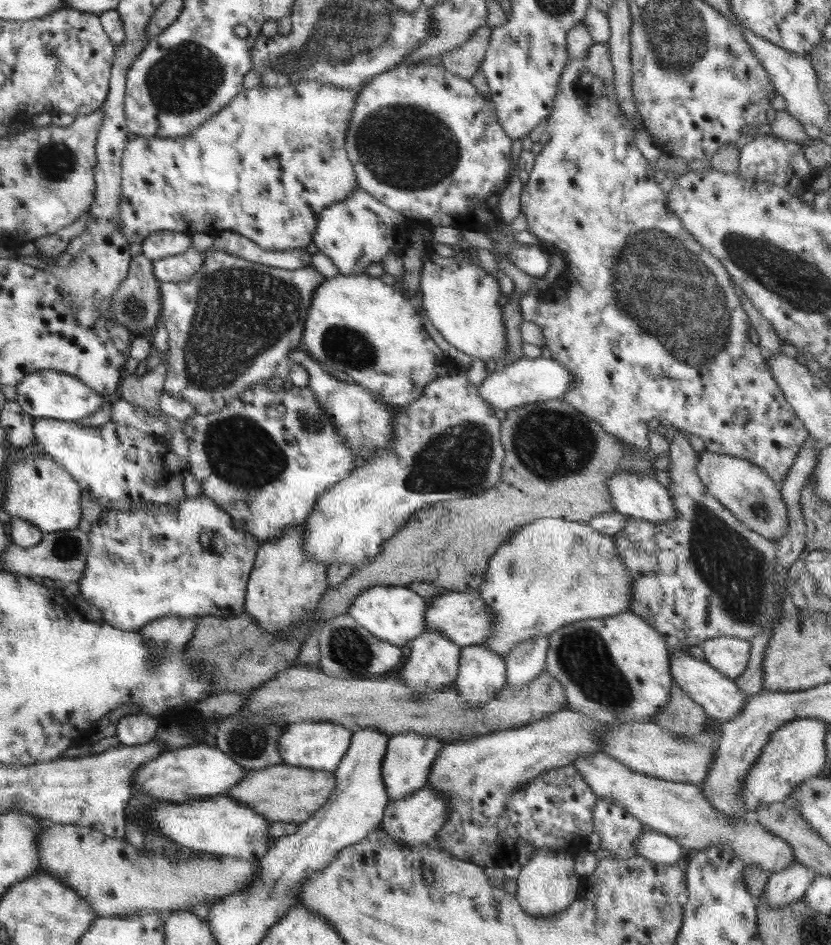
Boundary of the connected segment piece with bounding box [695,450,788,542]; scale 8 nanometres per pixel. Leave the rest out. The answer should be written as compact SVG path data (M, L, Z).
M704 450L697 454L695 467L707 492L717 498L750 530L774 542L786 534L788 509L782 500L780 486L759 465L735 456L714 454Z

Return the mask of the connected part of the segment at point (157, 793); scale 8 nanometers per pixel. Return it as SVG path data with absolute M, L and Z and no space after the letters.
M192 744L171 751L167 750L156 760L142 764L138 768L133 791L134 793L142 792L167 802L184 803L196 798L226 795L253 771L253 769L242 767L218 747L207 744Z

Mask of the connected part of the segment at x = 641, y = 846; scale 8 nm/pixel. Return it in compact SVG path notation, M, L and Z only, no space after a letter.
M646 829L636 842L637 855L662 865L674 865L690 852L672 837Z

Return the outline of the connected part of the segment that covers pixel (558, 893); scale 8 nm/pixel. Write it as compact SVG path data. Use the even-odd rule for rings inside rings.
M538 849L535 856L524 866L516 877L518 900L523 912L532 917L552 917L566 910L574 900L580 877L574 872L575 860L567 850L552 851Z

